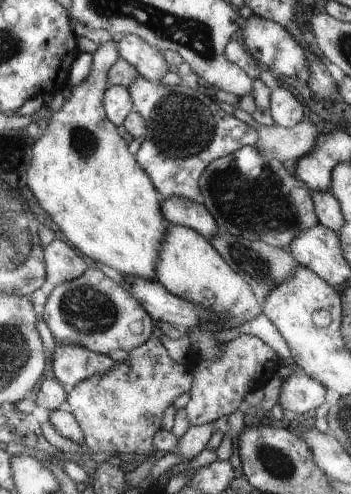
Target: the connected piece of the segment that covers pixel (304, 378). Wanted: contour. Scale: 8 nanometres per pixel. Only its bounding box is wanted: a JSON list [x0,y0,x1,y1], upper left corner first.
[277,369,327,414]

